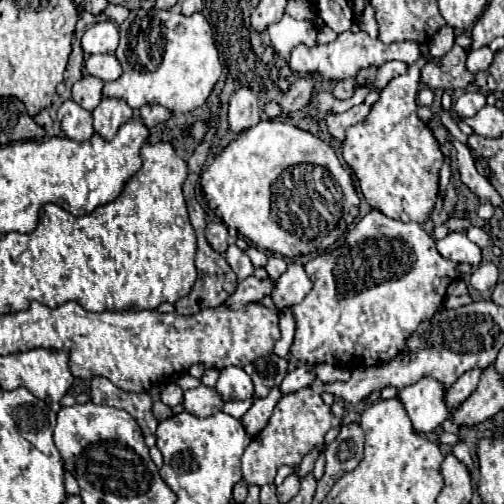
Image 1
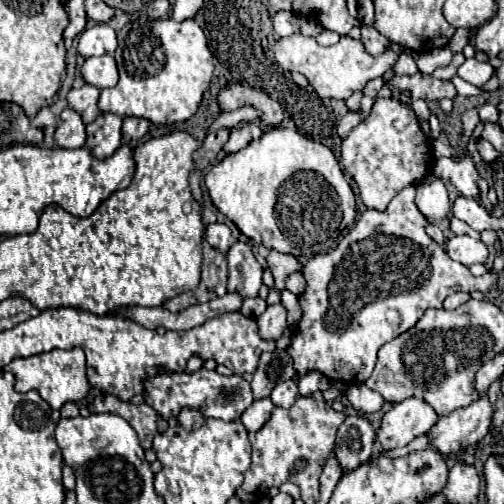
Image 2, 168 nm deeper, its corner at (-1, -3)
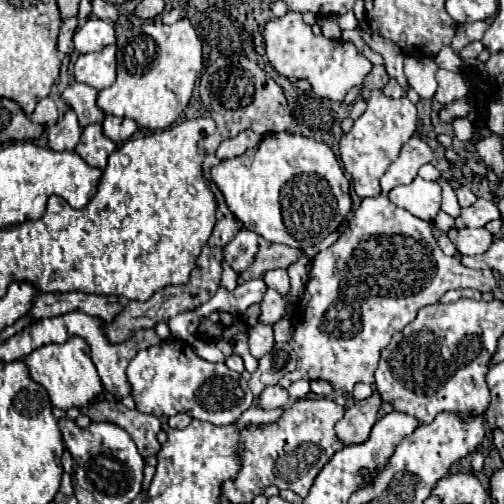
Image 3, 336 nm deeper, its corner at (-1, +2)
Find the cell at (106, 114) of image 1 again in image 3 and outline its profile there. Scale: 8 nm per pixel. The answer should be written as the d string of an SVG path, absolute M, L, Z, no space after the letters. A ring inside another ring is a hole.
M90 124L84 128L82 138L78 142L78 146L74 148L74 152L90 166L104 170L108 156L116 150L116 144L112 140L108 140L102 134L100 124Z

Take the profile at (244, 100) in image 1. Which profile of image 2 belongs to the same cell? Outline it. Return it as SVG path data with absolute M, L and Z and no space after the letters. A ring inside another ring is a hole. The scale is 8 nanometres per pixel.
M240 123L240 125L236 125L236 127L232 129L230 139L228 139L226 145L224 145L224 151L226 151L226 153L236 153L236 151L240 151L242 147L246 147L252 139L258 139L260 135L262 135L260 125L256 125L256 123Z

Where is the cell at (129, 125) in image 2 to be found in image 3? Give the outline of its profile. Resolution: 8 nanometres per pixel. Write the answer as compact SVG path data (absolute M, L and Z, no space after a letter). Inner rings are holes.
M106 116L102 122L102 132L112 142L126 142L134 132L138 130L134 120L118 118L118 116Z

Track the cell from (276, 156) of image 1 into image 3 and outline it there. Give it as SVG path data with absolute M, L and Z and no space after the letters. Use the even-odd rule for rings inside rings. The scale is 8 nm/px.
M280 132L264 136L256 148L214 166L212 180L222 190L230 212L244 224L246 230L260 234L268 242L288 244L294 248L308 248L322 242L328 234L340 228L352 208L348 192L350 184L336 160L336 154L324 142L316 142L300 134Z

